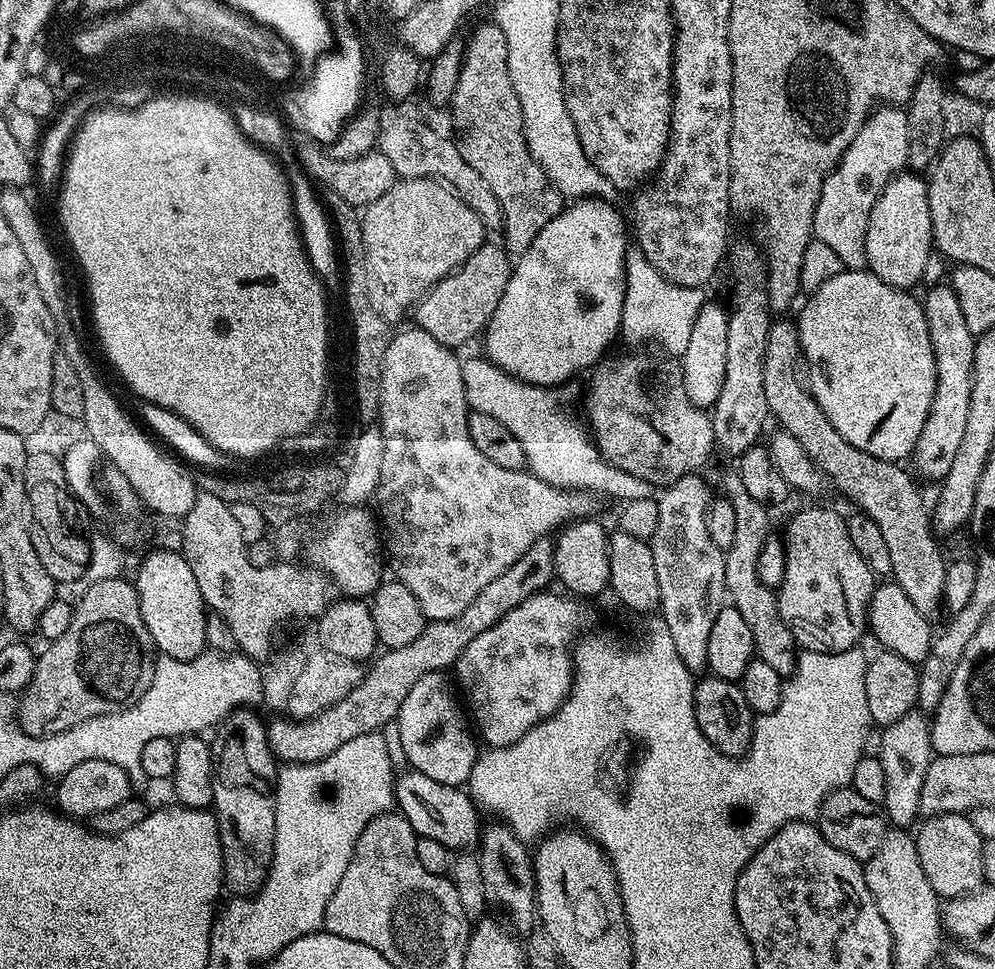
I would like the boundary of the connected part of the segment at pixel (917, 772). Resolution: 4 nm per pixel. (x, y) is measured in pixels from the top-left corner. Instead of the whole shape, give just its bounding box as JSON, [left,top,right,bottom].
[878,710,934,830]

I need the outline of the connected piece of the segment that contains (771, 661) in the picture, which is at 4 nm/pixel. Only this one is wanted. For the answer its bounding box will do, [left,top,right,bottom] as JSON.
[723,474,798,677]

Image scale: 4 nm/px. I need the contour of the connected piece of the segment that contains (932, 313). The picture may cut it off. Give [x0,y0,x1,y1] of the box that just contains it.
[910,283,976,482]

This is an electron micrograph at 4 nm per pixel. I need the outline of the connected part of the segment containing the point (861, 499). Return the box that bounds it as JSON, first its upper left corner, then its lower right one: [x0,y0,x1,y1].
[764,318,946,618]

